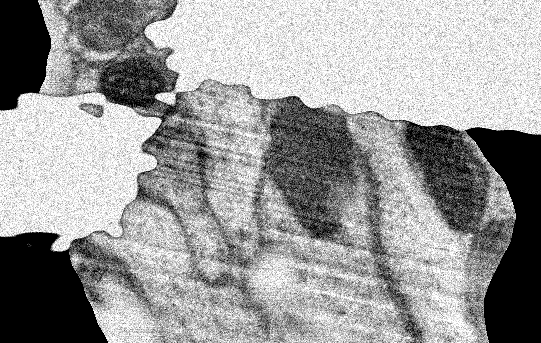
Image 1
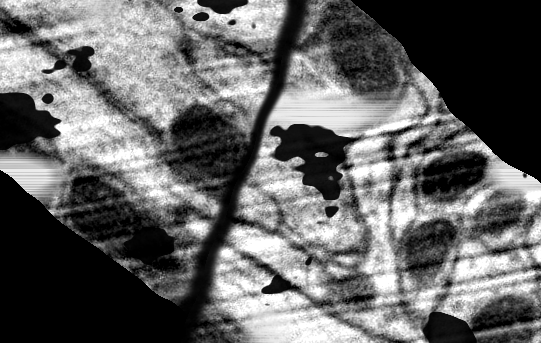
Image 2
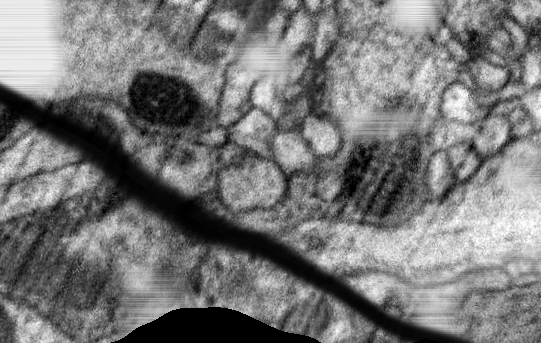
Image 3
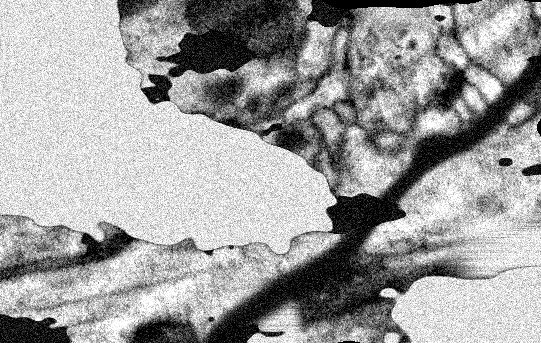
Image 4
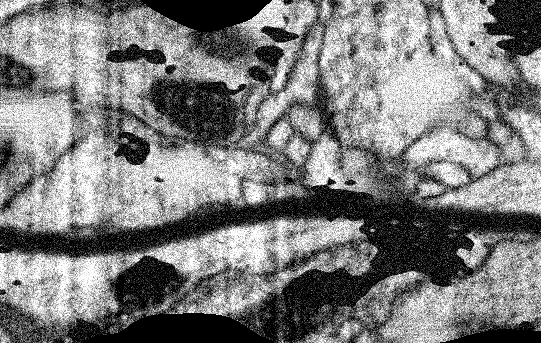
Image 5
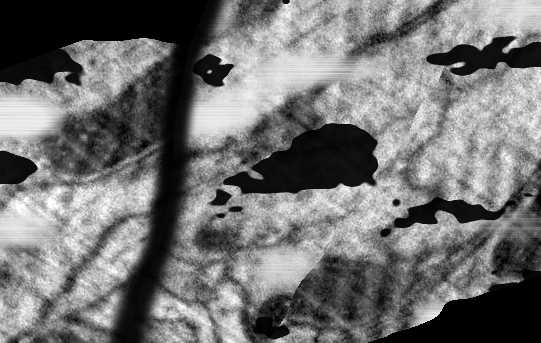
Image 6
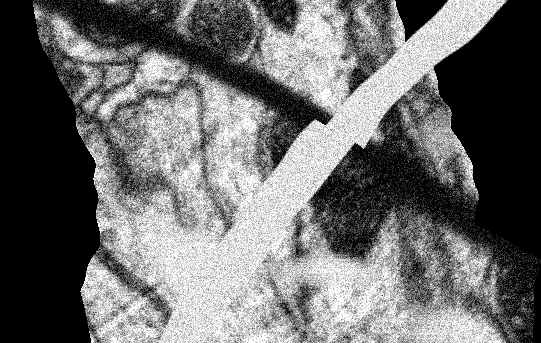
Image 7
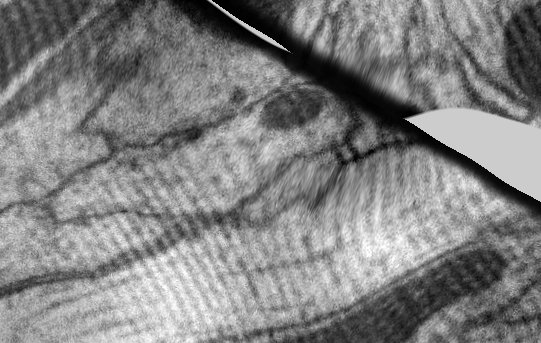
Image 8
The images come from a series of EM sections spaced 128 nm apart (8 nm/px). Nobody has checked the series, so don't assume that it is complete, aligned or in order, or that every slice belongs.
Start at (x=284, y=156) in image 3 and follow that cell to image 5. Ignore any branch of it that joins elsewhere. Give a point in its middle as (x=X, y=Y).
(x=323, y=176)

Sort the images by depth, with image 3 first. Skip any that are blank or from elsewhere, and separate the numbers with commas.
3, 5, 4, 8, 6, 2, 7, 1

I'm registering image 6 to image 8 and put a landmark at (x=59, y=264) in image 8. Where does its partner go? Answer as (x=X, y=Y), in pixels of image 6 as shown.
(x=414, y=41)

